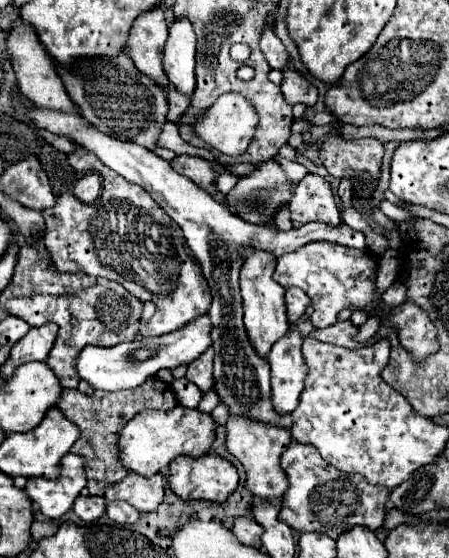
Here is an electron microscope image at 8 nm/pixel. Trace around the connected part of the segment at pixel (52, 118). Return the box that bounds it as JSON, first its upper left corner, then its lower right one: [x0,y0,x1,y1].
[29,108,365,428]

